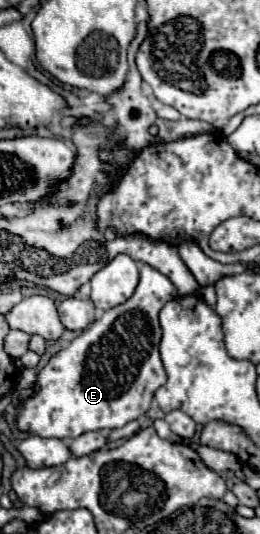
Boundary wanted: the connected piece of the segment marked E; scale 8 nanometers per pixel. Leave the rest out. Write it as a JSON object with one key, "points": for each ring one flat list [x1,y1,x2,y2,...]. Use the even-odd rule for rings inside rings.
{"points":[[144,265,140,271,140,283,134,295,126,303,114,309,108,309,84,333,80,333,66,349,58,351,44,369,38,371,38,391,34,397,26,399,20,405,18,427,22,431,36,433,40,437,76,439,86,431,124,427,128,421,134,421,142,413,146,413,154,397,154,391,166,383,166,371,158,351,160,339,162,339,158,313,176,295,178,291,166,275,162,275,150,265]]}

